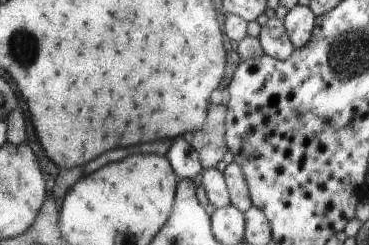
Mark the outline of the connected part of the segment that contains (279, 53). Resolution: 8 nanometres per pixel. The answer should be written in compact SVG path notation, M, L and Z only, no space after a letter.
M279 18L268 19L258 35L262 50L276 60L287 59L295 49L289 39L284 21Z

